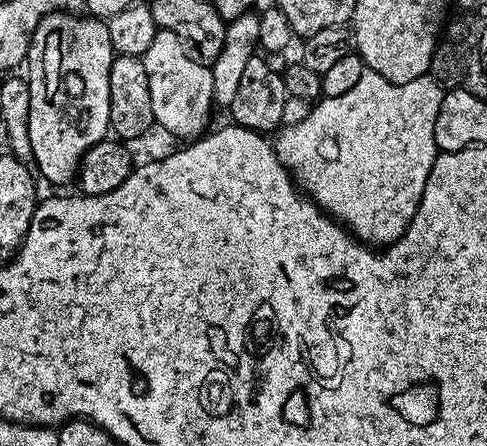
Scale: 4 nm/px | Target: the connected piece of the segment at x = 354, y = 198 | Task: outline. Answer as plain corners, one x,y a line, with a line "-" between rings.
365,70
358,78
358,86
341,96
317,99
302,122
283,125
274,136
276,156
310,199
339,220
357,240
369,246
393,244
412,224
436,161
434,122
444,93
445,89
431,75
395,84
382,78
382,74

